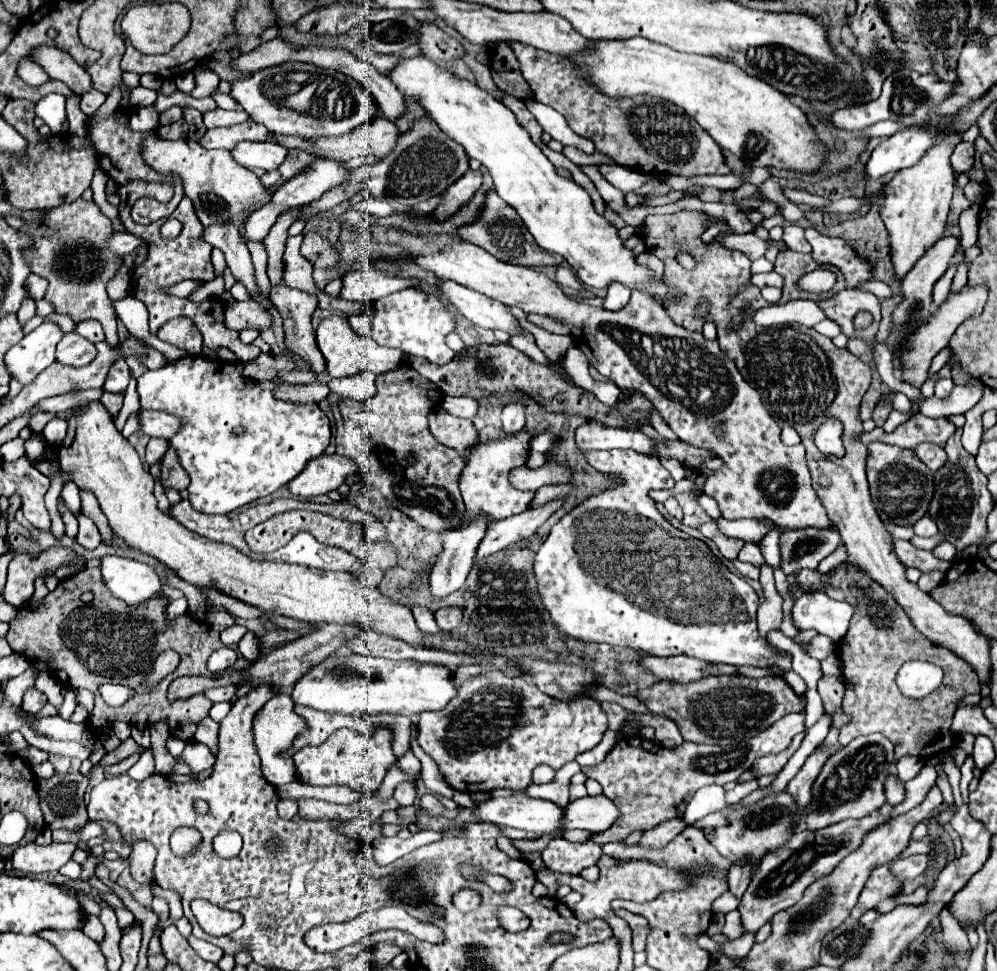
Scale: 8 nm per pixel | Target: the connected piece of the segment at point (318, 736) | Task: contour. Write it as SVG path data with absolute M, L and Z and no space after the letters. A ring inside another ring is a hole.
M294 705L294 711L300 713L306 719L308 729L296 737L292 743L292 749L288 749L288 757L296 753L296 749L304 745L318 745L322 743L322 737L328 737L332 731L340 727L350 727L362 735L372 735L374 727L366 723L362 717L352 717L352 715L342 715L342 713L320 713L316 709L304 709L302 705Z

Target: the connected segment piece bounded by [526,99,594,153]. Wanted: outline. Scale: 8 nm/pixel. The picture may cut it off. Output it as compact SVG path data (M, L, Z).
M534 99L526 101L526 107L528 111L536 117L536 121L540 123L540 127L552 135L552 139L560 141L562 145L574 145L578 149L582 149L584 153L594 153L594 145L582 137L578 137L570 127L568 123L552 109L552 107L546 107Z

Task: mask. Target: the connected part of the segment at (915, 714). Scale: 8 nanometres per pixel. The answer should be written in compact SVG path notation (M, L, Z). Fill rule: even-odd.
M844 563L842 569L832 577L802 569L796 573L796 579L802 585L810 585L816 591L824 591L838 601L848 601L854 605L852 627L838 645L838 655L844 665L842 677L846 681L842 711L850 717L850 721L840 729L838 743L844 747L858 735L882 733L894 743L894 761L892 769L888 769L890 775L896 775L896 763L906 755L928 759L956 745L956 735L952 733L950 725L958 703L970 693L980 693L980 679L976 677L974 669L964 665L964 659L932 645L924 635L920 635L904 609L892 601L888 591L866 577L866 573L860 569ZM904 661L930 661L942 667L944 681L938 687L938 697L908 699L900 693L896 685L896 673Z

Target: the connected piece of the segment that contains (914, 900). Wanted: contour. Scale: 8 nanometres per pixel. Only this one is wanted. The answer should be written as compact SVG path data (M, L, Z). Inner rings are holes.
M918 889L912 895L896 895L896 903L898 905L924 905L928 903L928 893Z

